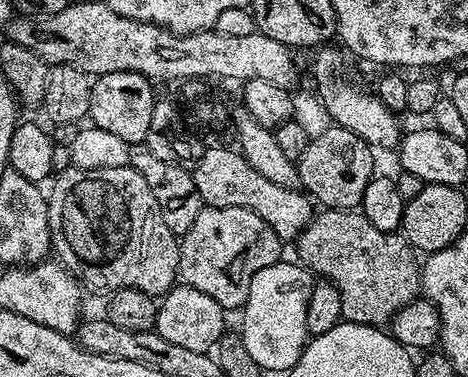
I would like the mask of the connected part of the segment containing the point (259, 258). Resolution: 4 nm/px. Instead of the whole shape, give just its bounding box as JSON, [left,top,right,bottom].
[179,205,282,309]

